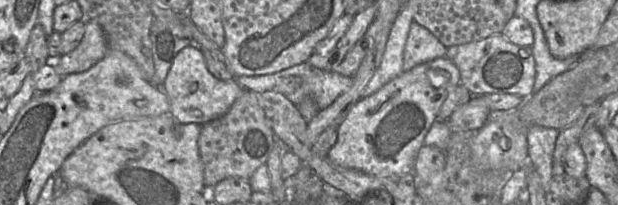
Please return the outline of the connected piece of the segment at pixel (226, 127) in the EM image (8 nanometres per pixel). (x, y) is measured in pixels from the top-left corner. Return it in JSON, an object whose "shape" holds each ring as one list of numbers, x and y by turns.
{"shape":[[244,90,223,116,201,125,198,149,202,161,205,186,214,187,218,182,228,177,249,180,255,170,266,163,275,144,275,135,269,126,269,120,265,117,263,108,258,102,257,93,260,92]]}

